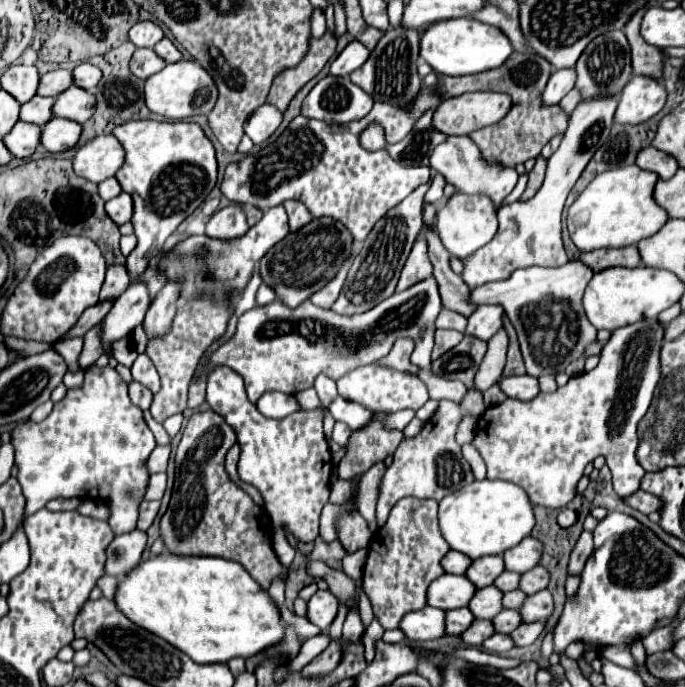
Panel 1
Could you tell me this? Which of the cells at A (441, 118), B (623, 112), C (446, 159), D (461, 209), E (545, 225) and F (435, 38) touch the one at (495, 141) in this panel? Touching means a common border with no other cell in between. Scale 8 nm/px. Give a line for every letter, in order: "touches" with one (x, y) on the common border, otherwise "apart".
A: touches (486, 91)
B: apart
C: touches (484, 157)
D: apart
E: touches (567, 125)
F: touches (478, 72)

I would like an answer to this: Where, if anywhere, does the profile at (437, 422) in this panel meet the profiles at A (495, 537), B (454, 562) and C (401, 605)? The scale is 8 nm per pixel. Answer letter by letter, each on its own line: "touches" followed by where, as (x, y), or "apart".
A: touches (457, 490)
B: apart
C: touches (405, 497)

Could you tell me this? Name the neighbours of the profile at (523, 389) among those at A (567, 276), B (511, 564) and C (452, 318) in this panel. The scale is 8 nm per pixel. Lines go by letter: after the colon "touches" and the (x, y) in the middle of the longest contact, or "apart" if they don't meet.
A: touches (531, 375)
B: apart
C: apart

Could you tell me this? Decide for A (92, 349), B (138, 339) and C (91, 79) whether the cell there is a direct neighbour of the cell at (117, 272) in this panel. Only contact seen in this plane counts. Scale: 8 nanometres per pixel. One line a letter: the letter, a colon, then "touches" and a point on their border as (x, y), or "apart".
A: apart
B: apart
C: apart

